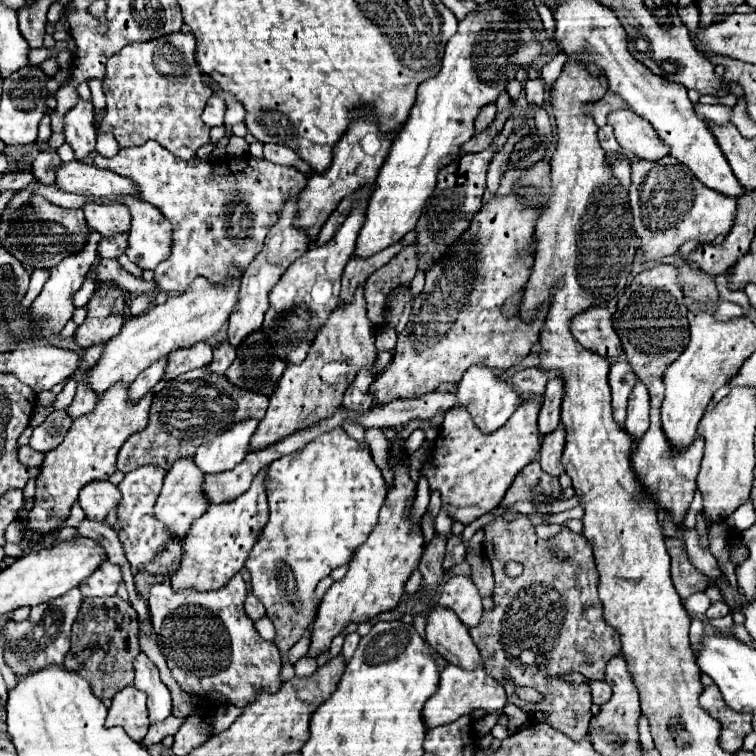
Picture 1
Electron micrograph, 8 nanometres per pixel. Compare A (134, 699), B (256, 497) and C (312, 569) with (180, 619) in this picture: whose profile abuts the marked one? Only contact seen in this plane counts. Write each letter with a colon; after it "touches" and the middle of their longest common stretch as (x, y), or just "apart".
A: apart
B: touches (196, 589)
C: touches (277, 647)

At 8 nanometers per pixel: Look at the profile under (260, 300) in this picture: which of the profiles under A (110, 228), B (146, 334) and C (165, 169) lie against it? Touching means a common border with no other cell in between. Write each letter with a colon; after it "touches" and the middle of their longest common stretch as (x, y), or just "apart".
A: apart
B: touches (236, 301)
C: touches (267, 234)

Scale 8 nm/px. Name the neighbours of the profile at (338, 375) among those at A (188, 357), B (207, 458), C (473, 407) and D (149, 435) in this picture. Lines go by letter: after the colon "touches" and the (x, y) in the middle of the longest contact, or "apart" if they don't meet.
A: apart
B: touches (252, 435)
C: apart
D: touches (265, 410)

